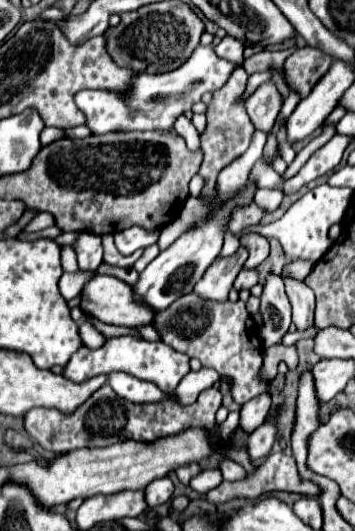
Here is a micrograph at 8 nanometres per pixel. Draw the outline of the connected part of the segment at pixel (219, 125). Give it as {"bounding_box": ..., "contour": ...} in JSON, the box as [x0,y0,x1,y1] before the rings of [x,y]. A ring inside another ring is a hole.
{"bounding_box":[201,65,253,197],"contour":[[[239,65],[235,67],[235,71],[231,73],[231,77],[227,79],[227,83],[213,93],[213,101],[209,103],[209,111],[207,111],[207,131],[201,135],[201,149],[203,149],[203,163],[201,163],[201,175],[207,179],[207,185],[205,189],[201,191],[203,197],[209,197],[215,193],[215,179],[219,174],[219,171],[229,165],[233,159],[241,157],[247,147],[249,147],[249,141],[253,137],[253,123],[245,111],[243,105],[237,105],[237,99],[239,95],[245,91],[245,85],[247,85],[247,73],[245,69]]]}

